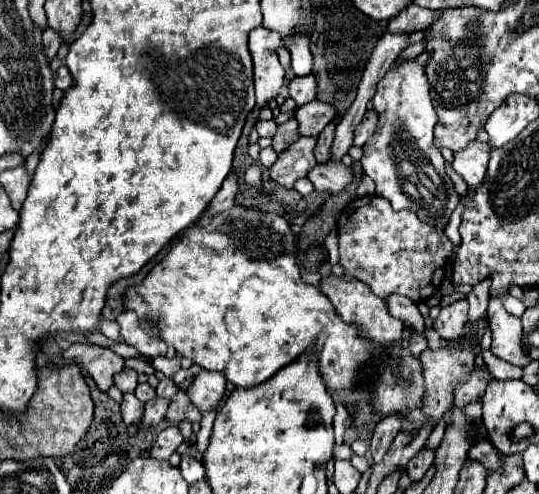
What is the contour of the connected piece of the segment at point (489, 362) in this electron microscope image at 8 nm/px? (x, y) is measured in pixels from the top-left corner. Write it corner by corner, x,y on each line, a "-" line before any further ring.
474,344
472,352
476,356
482,356
482,360
486,360
486,366
490,368
490,372
492,372
494,378
498,378
498,380
520,380
522,378
522,368
520,366
512,366
506,360
500,360
490,350
482,350
480,346

